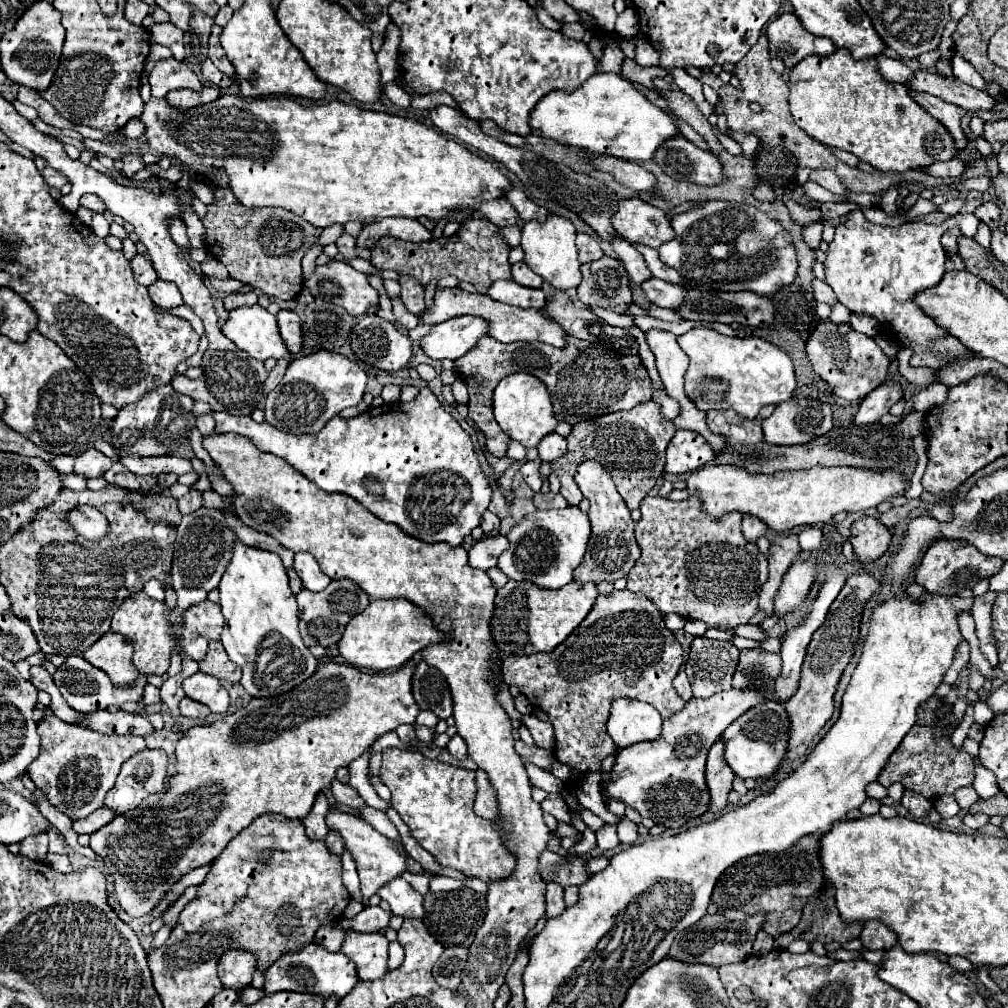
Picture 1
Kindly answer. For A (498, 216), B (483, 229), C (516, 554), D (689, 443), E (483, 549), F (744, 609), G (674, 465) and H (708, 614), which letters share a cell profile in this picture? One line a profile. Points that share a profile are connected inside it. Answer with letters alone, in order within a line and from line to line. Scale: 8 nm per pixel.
A
B
C
D G
E
F H

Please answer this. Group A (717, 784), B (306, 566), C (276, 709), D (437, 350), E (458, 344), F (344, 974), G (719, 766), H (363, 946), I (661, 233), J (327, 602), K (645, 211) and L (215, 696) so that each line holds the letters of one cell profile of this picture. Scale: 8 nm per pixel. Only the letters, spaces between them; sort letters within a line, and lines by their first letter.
A G
B
C
D E
F
H
I K
J
L

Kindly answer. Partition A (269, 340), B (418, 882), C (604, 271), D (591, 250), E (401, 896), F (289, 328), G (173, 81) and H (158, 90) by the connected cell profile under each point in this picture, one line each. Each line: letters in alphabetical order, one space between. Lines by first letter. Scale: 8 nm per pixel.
A
B
C
D
E
F
G H

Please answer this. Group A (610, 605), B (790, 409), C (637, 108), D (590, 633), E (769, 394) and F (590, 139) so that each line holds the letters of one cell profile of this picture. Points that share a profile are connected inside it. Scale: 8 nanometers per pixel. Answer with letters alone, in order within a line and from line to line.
A D
B
C F
E

